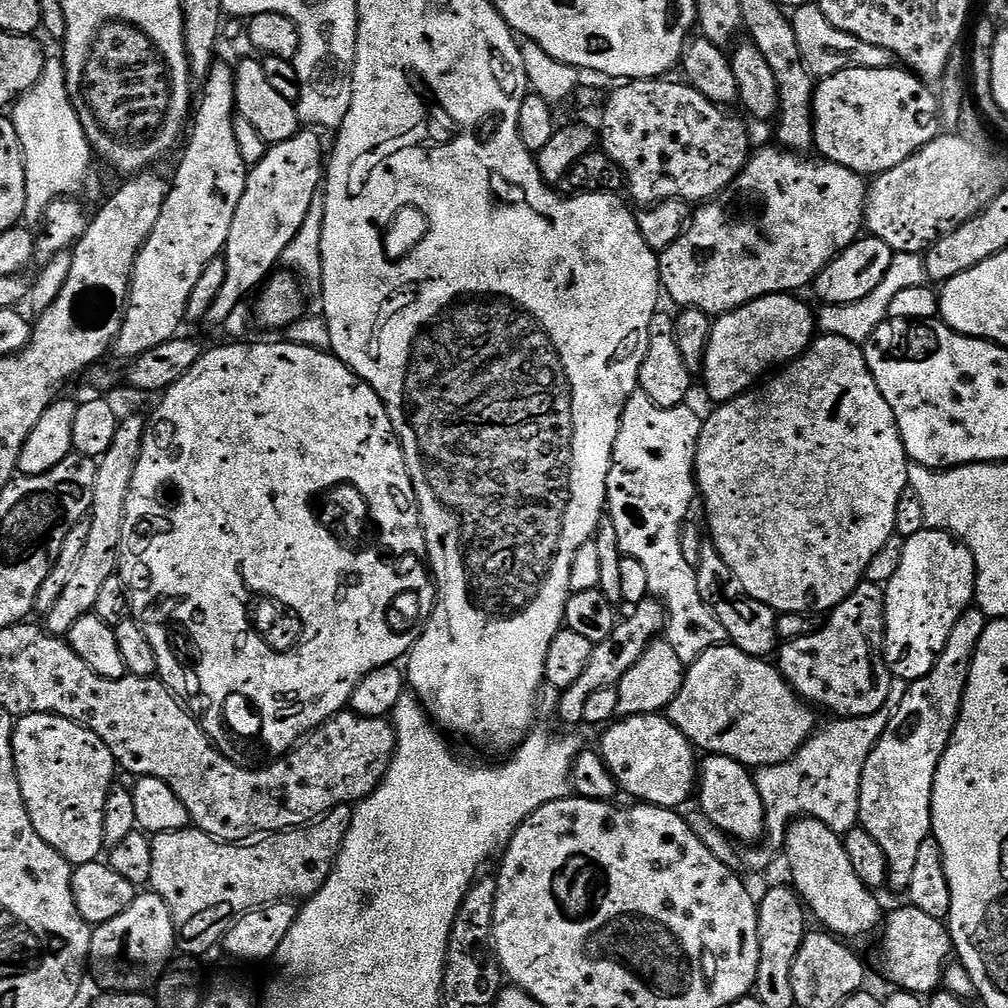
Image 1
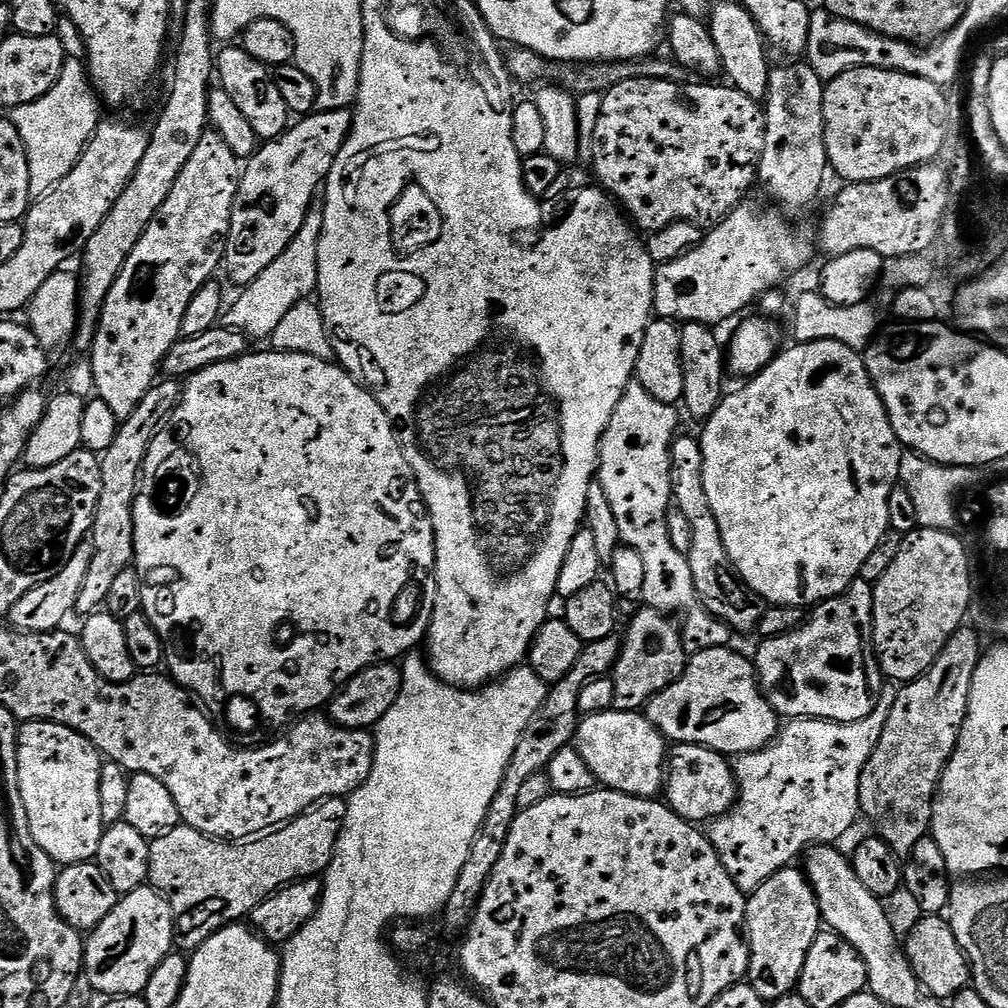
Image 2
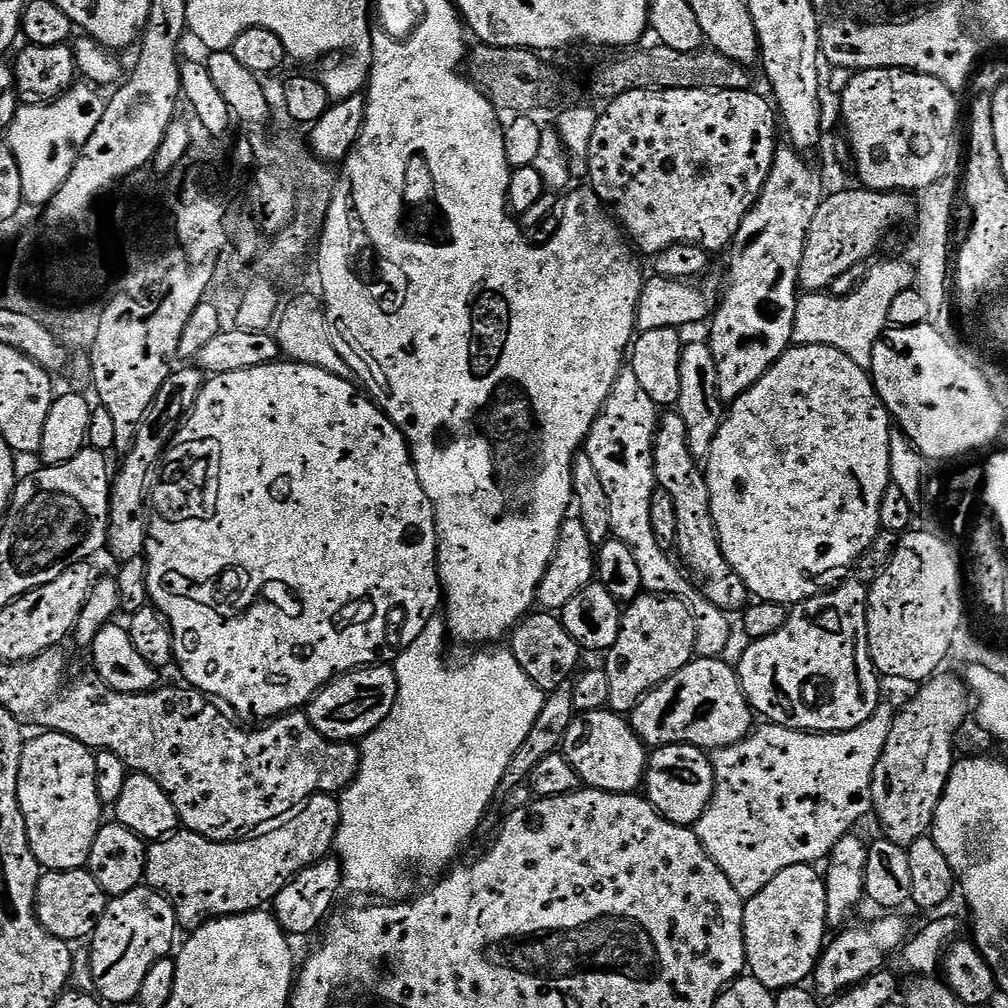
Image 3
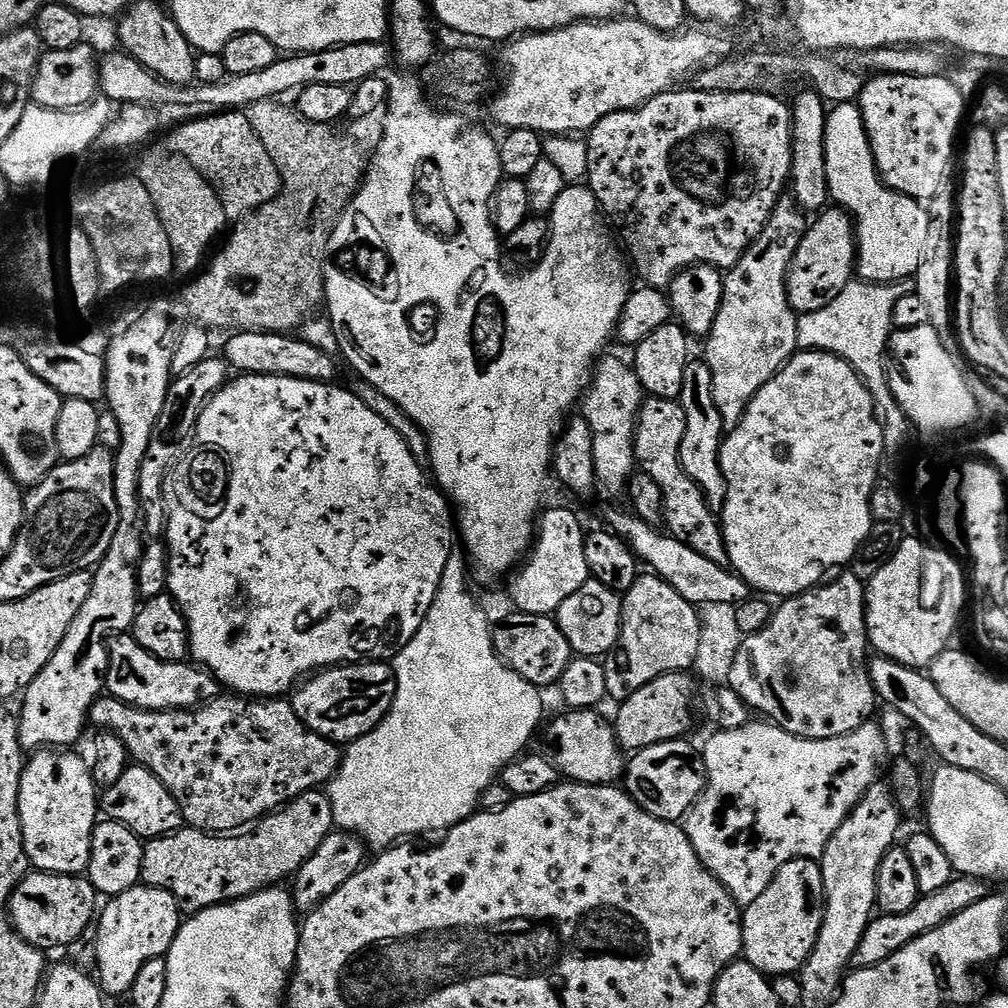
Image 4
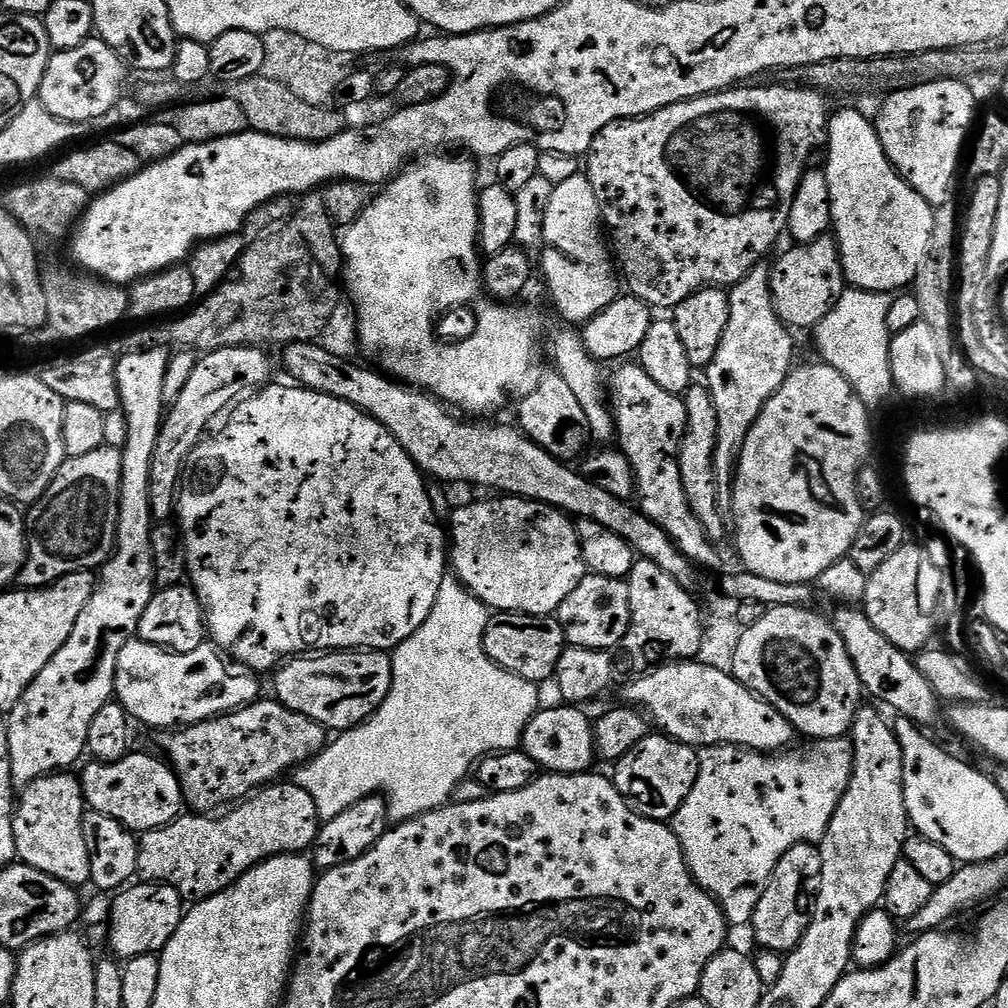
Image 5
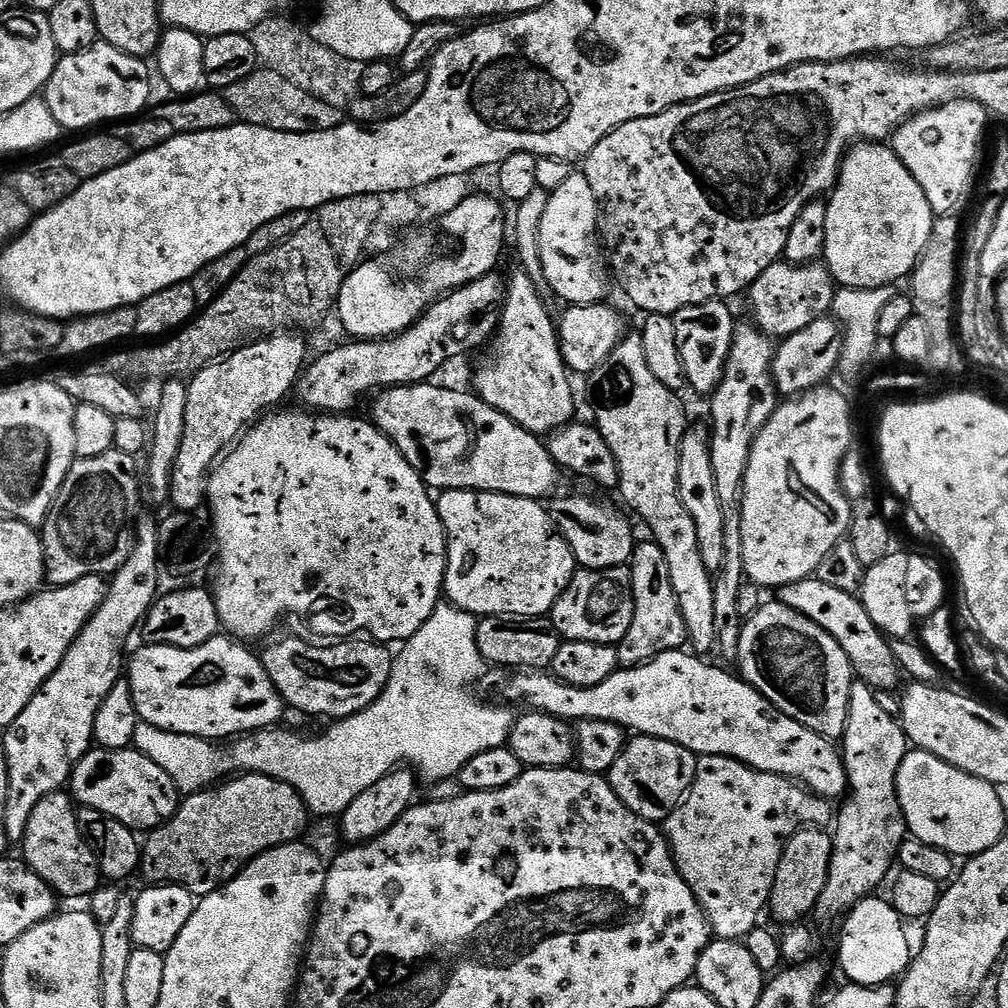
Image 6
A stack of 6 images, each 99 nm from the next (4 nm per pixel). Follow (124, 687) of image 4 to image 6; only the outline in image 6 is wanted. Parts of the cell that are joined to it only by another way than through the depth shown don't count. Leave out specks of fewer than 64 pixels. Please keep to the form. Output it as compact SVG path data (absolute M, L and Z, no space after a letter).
M217 634L214 638L210 638L210 642L206 642L197 648L175 648L174 646L158 646L157 644L144 644L136 653L131 653L130 659L126 664L126 679L134 694L134 706L136 713L140 715L141 721L150 726L158 726L158 730L170 730L179 736L193 736L194 738L202 738L203 740L211 740L213 742L228 742L233 738L243 737L245 734L255 734L261 730L271 729L286 713L286 705L282 697L276 693L274 682L270 682L270 674L266 674L263 659L259 655L256 656L251 652L247 643L241 642L228 634Z

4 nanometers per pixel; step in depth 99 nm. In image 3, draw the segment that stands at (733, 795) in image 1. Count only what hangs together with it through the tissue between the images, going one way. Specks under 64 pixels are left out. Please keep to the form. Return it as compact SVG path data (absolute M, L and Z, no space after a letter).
M666 744L649 755L643 782L643 787L648 788L646 799L670 822L696 825L712 800L715 785L712 761L703 748L695 748L692 744Z

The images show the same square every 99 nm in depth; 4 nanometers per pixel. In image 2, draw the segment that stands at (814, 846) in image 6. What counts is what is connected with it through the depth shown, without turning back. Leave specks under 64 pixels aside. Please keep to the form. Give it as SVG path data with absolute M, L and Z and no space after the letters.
M799 867L778 870L747 897L744 915L748 941L747 983L769 1002L797 991L806 954L822 930L820 907L807 875Z

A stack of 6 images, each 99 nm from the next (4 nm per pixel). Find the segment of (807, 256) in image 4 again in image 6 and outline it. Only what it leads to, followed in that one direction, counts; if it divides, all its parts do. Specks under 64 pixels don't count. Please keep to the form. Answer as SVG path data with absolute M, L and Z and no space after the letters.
M824 262L815 264L772 264L747 289L748 304L752 307L751 319L761 332L770 338L787 338L806 330L810 322L829 315L838 285Z

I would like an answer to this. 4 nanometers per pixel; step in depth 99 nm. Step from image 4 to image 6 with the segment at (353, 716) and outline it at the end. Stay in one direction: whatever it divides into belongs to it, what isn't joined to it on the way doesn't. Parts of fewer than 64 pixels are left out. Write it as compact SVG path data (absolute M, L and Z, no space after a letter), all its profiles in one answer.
M371 638L329 644L329 648L319 648L304 640L280 640L262 652L262 659L270 682L289 709L297 708L308 716L329 716L329 721L335 722L358 714L379 698L390 678L394 656Z

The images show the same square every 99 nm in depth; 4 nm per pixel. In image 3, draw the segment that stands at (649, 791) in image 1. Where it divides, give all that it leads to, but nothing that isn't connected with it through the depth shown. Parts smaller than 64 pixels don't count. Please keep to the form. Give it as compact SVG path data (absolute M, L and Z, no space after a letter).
M611 710L573 715L564 734L562 751L570 766L578 770L581 785L603 792L625 794L635 793L643 785L650 755L649 749L638 738L631 723L621 713Z

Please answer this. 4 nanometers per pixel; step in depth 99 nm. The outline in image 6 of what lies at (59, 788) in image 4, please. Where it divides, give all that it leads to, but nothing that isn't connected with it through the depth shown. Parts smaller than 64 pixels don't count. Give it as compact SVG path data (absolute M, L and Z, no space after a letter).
M61 790L42 798L42 802L34 806L34 814L30 814L30 822L26 826L26 834L22 841L24 863L34 870L34 874L38 874L38 878L42 878L42 882L50 885L52 891L60 898L88 898L102 884L96 855L92 853L80 833L77 811L77 805L67 791Z

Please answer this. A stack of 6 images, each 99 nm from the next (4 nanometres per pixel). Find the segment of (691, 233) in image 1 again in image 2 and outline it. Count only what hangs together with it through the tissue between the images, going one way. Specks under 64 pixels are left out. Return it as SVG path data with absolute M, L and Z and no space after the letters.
M752 199L741 200L740 205L685 256L657 267L652 299L657 317L685 324L717 326L738 315L747 304L755 305L764 293L780 286L791 272L806 267L812 255L817 255L813 233L811 236L806 229L787 224L785 213L779 207L759 204Z

